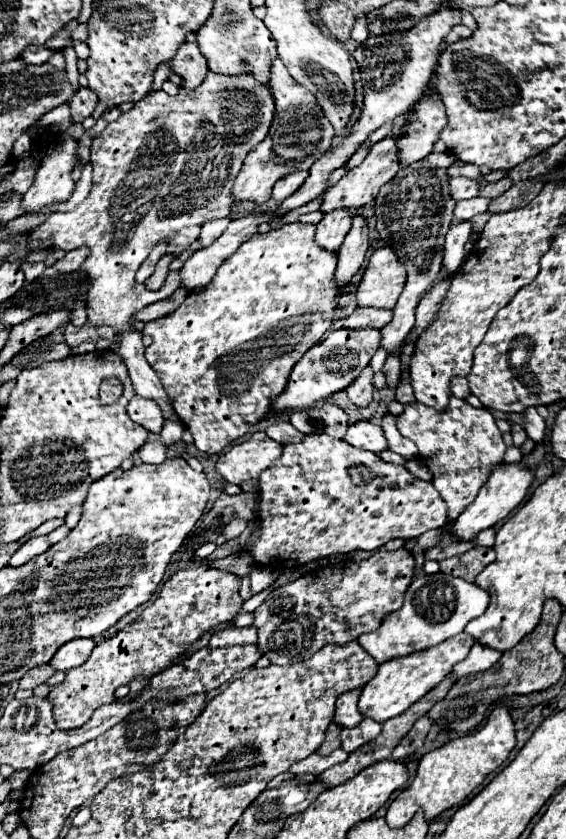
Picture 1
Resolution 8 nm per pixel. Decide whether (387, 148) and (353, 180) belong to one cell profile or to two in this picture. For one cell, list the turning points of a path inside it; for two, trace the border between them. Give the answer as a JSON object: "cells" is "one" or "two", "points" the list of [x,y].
{"cells":"one","points":[[374,161]]}

